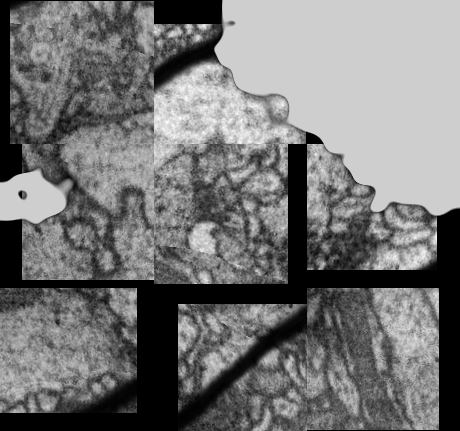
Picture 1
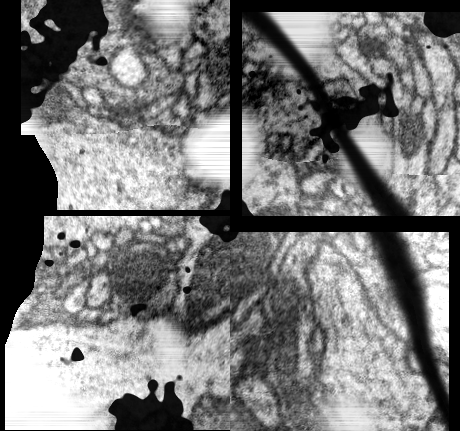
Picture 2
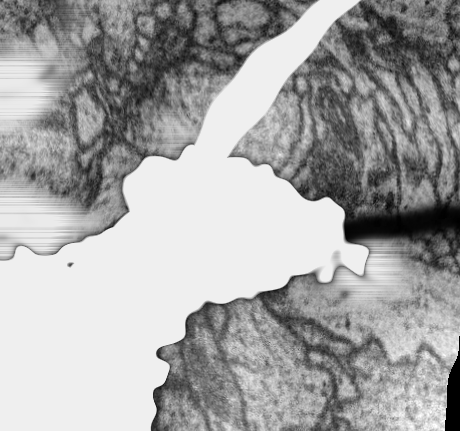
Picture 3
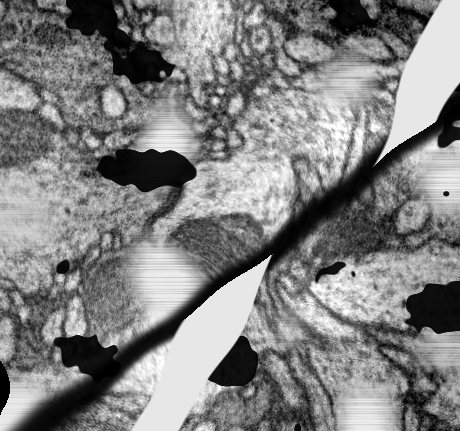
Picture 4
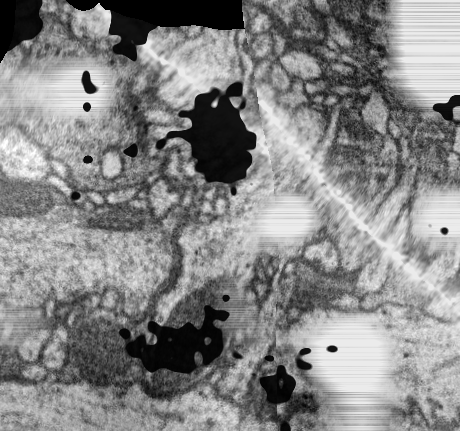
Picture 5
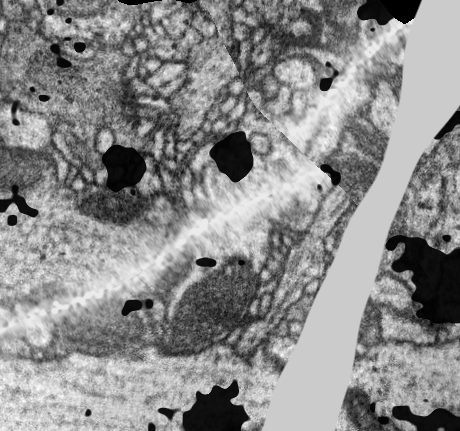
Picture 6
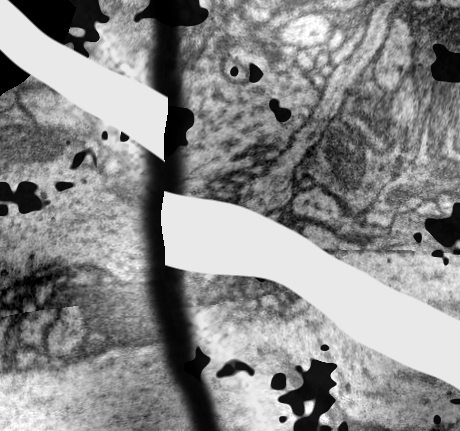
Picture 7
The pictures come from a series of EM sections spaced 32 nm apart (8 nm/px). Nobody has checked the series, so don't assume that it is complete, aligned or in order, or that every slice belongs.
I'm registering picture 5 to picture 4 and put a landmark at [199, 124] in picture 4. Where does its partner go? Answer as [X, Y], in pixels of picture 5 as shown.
[190, 184]

